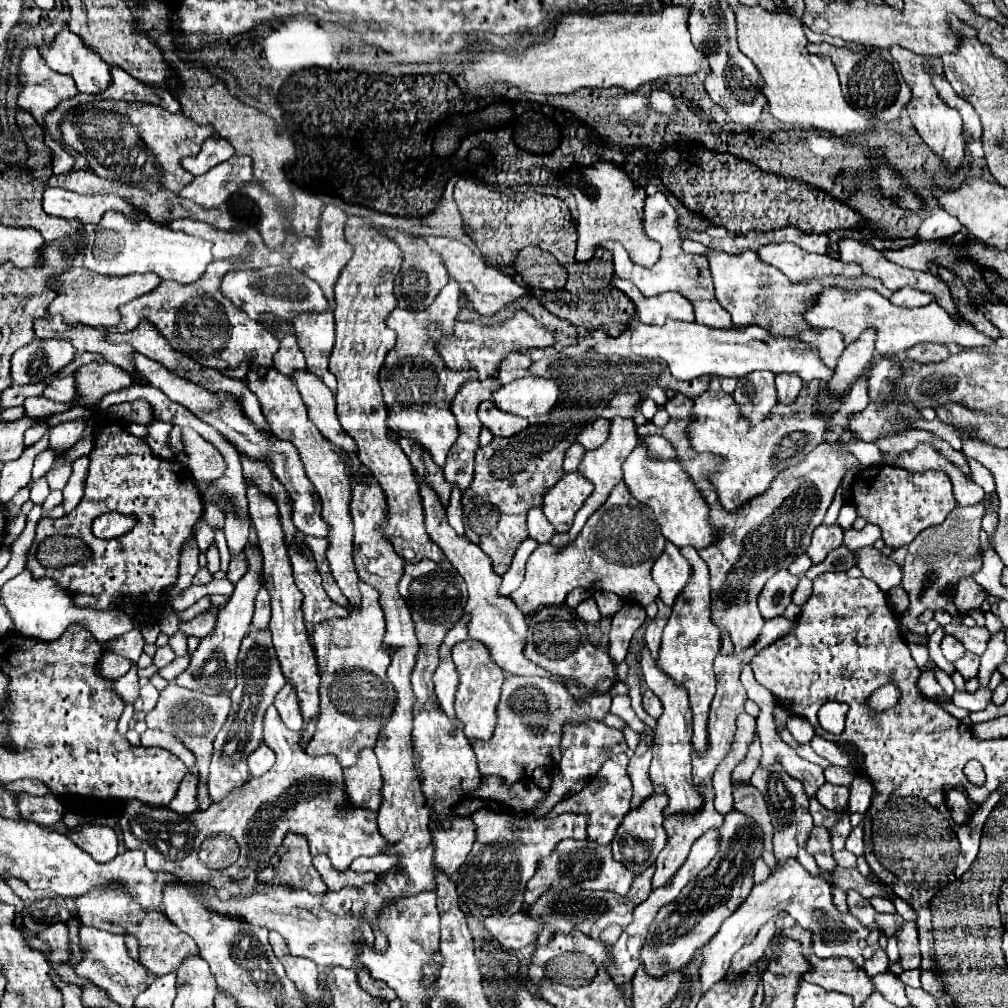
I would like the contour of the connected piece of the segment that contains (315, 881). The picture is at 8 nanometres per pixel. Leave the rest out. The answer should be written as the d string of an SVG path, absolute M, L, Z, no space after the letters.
M294 833L286 835L272 863L264 873L258 875L258 879L262 879L262 883L292 883L290 887L326 893L326 885L312 865L312 855L306 839Z

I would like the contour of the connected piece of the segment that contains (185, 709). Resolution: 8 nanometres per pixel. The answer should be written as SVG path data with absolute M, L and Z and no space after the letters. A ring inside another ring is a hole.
M172 681L160 693L158 703L160 705L156 705L152 709L152 713L146 715L146 721L148 721L148 725L154 725L162 731L176 735L196 755L196 763L198 763L198 771L200 771L200 775L198 775L200 777L198 803L200 803L200 809L204 811L204 809L210 807L206 781L208 781L208 765L210 765L210 757L212 757L212 743L214 743L214 735L226 723L226 717L228 717L228 711L230 711L230 697L228 695L204 695L204 693L198 693L198 691L182 689ZM170 713L174 713L174 715L170 715ZM150 717L154 717L154 719L150 719Z

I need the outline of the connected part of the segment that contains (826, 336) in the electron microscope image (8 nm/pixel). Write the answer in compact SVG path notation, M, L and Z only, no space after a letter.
M804 331L802 335L796 335L798 341L806 343L808 347L814 347L822 359L822 363L826 363L826 367L834 369L836 367L836 357L844 351L844 343L842 343L842 335L838 331Z

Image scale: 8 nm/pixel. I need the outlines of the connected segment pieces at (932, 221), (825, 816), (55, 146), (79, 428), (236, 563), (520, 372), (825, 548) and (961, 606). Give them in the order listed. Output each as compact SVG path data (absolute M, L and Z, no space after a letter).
M936 207L936 209L932 209L932 215L926 217L924 223L920 223L914 239L916 241L932 241L932 239L956 235L958 231L962 231L960 221L952 215L948 215L944 209Z
M812 799L810 801L810 815L814 817L814 823L818 825L818 827L828 827L828 831L840 821L840 817L842 817L842 813L840 811L828 811L826 807L822 807L816 799Z
M46 137L46 147L52 151L52 171L54 171L54 175L70 173L72 165L74 165L74 159L68 153L62 151L60 143L56 143L50 137Z
M76 419L76 421L64 421L60 425L56 425L50 434L50 447L52 451L56 451L56 455L66 453L72 445L76 445L82 437L86 423L84 419Z
M240 553L240 555L230 559L230 567L228 567L226 577L228 577L228 581L238 583L238 579L242 579L244 573L246 573L246 557Z
M510 353L504 361L500 361L500 369L498 369L498 381L502 385L514 381L516 377L524 377L528 373L530 367L530 357L526 353Z
M818 525L812 533L812 543L806 553L812 559L812 563L820 563L832 549L840 547L840 543L842 543L842 529L838 525Z
M962 579L956 585L956 599L954 599L954 603L956 603L958 611L980 607L986 599L988 599L988 591L984 591L984 587L980 587L974 579Z

